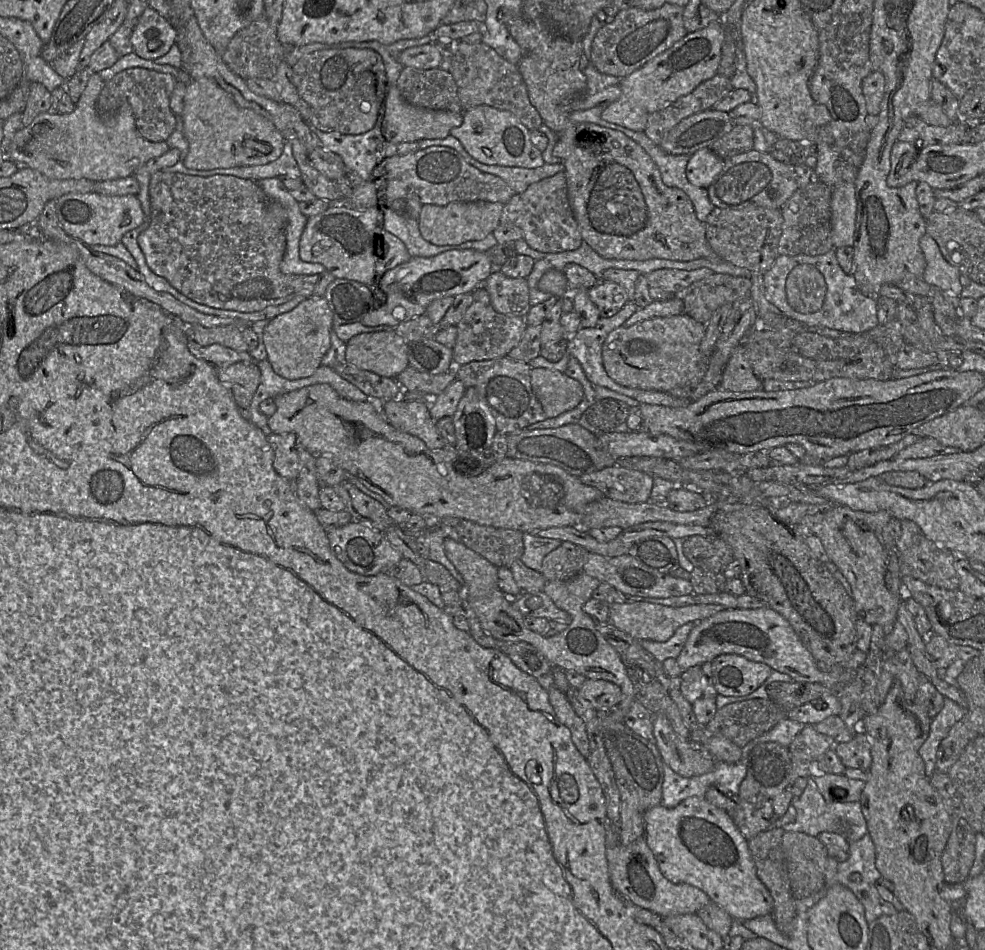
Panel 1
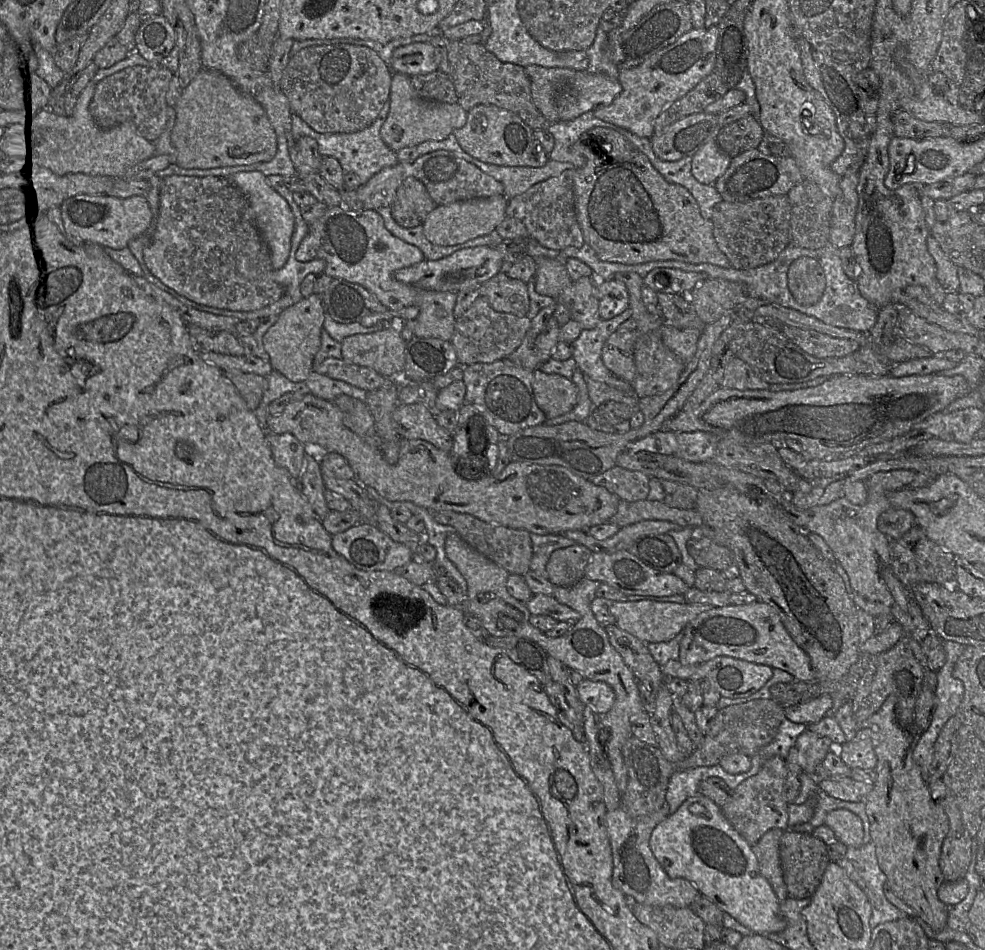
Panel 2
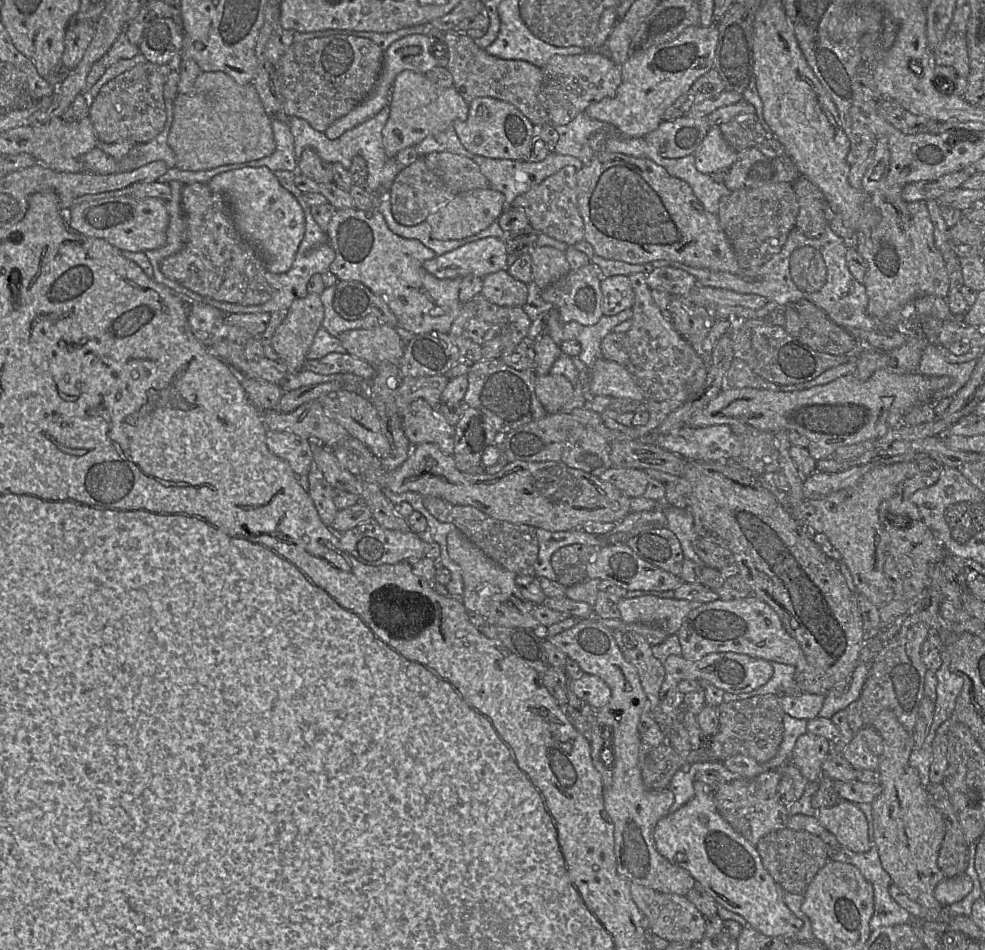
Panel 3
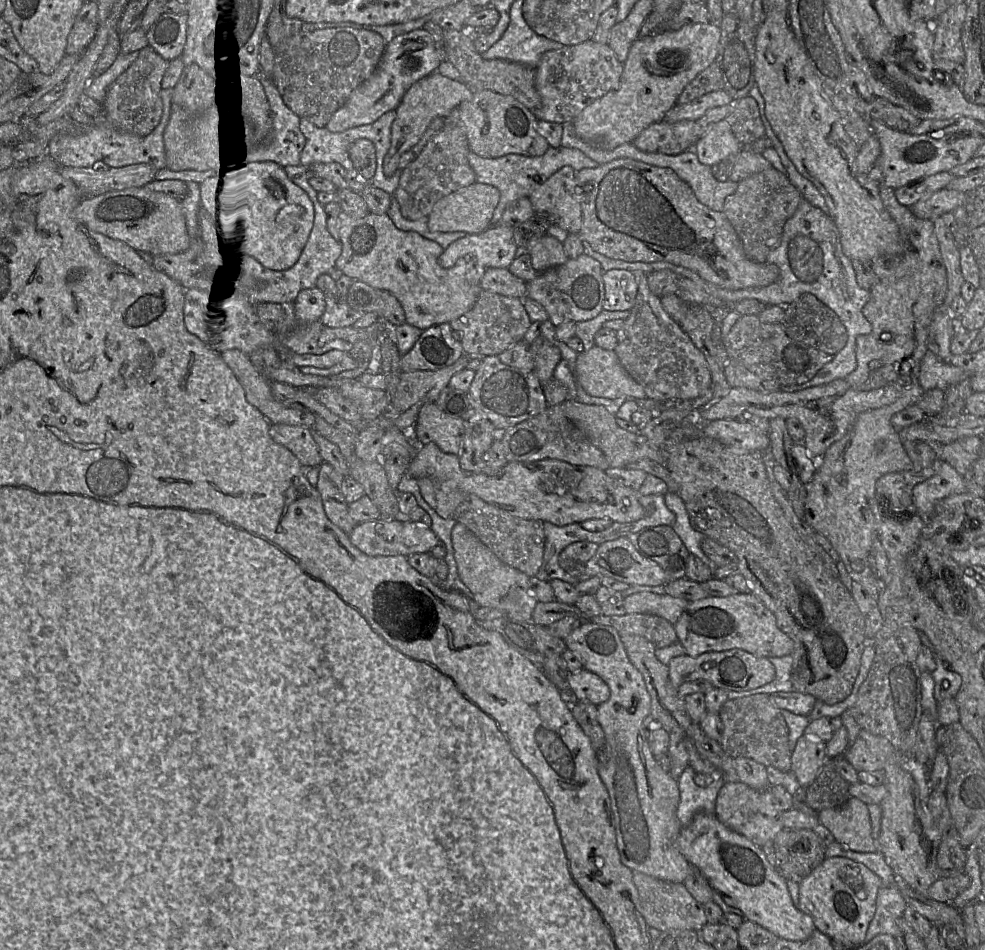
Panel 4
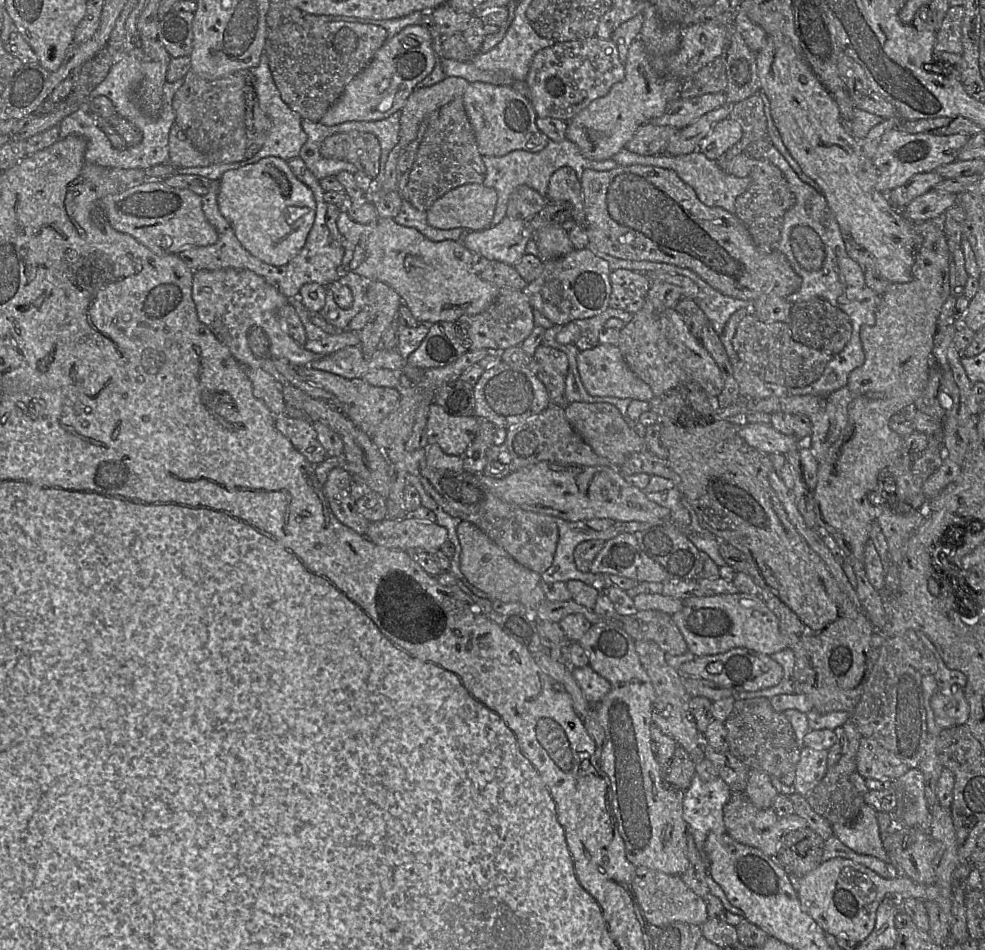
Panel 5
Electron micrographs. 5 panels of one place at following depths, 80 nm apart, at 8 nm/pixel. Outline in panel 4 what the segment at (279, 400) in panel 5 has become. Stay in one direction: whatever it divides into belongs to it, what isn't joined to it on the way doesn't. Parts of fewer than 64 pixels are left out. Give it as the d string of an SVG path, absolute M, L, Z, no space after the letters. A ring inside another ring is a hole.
M230 349L221 351L221 357L241 383L245 391L247 401L256 407L270 424L302 426L313 430L315 416L307 410L287 408L281 403L277 402L272 396L271 382L252 365L247 354L238 349Z

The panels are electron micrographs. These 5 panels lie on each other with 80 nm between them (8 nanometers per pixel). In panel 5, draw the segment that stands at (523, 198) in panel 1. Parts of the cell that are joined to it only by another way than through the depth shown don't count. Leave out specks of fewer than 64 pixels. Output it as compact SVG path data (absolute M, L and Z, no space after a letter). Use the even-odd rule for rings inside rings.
M561 167L552 174L545 198L547 202L569 202L572 205L573 222L576 225L585 227L583 191L572 168Z

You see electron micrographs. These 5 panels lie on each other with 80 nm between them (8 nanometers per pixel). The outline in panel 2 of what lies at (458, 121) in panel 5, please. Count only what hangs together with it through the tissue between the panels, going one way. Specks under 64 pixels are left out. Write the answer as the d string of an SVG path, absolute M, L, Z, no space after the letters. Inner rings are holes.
M407 177L398 187L391 205L394 220L402 227L422 225L427 215L437 206L425 185L417 178Z

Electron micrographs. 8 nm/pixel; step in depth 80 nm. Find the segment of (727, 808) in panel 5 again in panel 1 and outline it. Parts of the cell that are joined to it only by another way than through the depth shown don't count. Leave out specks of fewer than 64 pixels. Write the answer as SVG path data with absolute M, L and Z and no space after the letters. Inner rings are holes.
M764 742L757 744L752 749L746 776L739 786L737 805L732 812L728 813L747 840L773 828L773 824L786 813L794 799L788 790L789 773L788 747L777 742Z

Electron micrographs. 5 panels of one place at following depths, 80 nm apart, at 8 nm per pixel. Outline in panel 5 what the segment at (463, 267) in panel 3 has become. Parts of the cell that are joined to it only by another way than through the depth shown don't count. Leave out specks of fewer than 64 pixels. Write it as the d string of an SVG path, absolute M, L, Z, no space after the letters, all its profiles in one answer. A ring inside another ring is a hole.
M504 217L495 227L467 232L460 241L471 253L514 266L525 254L530 239L528 220Z

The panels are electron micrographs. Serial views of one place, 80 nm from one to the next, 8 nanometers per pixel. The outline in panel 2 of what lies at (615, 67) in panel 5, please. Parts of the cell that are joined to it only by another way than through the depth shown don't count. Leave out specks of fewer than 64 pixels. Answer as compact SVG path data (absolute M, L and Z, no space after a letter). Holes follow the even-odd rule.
M576 71L555 97L560 121L572 120L583 113L609 105L622 91L618 79L602 73Z

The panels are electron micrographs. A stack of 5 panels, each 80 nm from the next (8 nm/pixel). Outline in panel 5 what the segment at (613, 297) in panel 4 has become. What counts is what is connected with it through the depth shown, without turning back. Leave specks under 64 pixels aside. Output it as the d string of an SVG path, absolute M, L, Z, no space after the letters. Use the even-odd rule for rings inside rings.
M618 269L611 271L609 281L611 293L608 308L632 314L642 308L650 288L650 280L647 275Z

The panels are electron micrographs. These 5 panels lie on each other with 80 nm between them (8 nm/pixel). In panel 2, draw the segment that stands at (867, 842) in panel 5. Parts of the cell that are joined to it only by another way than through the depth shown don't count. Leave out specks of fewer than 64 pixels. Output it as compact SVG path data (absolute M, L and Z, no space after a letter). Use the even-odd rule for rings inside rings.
M847 809L830 811L825 825L835 834L837 840L845 846L860 847L864 844L864 830L860 818Z

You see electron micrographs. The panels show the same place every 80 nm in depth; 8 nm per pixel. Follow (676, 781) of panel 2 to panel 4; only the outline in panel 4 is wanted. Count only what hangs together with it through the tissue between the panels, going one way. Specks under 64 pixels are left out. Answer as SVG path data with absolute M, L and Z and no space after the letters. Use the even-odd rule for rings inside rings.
M689 765L676 779L680 792L676 815L683 827L687 826L697 813L715 814L716 798L725 783L722 777L717 777L710 786L702 788L695 784L695 774Z

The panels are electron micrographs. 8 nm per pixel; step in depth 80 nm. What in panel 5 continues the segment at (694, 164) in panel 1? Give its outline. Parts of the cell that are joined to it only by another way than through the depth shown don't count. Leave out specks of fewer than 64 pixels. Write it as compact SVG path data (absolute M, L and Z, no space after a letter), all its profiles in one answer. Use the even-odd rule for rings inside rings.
M729 117L717 122L710 133L702 139L697 150L711 160L717 160L743 135L741 126Z

